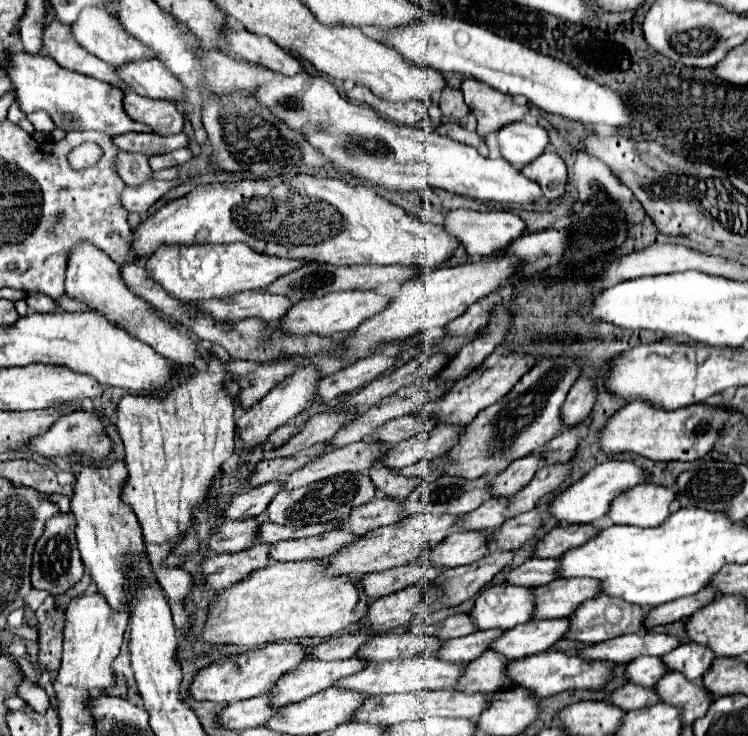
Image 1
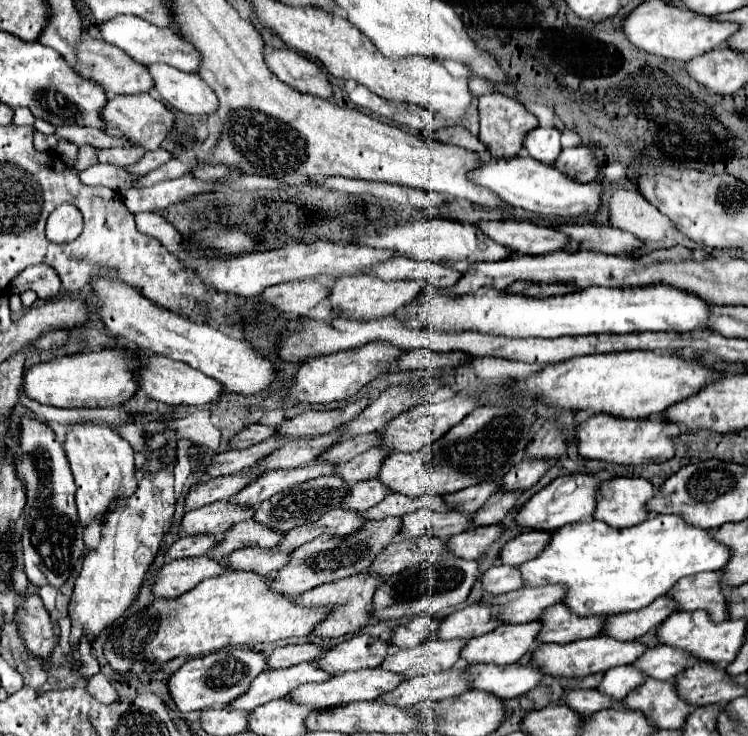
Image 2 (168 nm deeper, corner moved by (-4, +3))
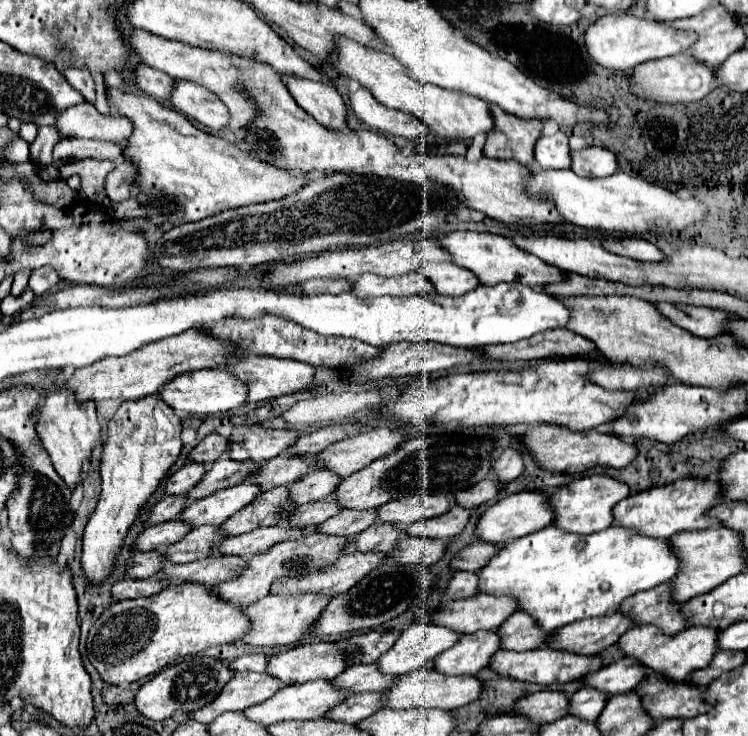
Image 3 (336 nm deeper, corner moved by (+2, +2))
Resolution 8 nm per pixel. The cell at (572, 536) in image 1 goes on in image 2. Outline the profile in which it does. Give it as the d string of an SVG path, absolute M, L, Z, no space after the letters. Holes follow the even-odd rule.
M530 531L522 533L516 539L508 541L500 553L500 559L504 565L522 565L530 561L530 557L538 557L542 549L546 549L546 543L550 543L550 537L554 533L550 531Z

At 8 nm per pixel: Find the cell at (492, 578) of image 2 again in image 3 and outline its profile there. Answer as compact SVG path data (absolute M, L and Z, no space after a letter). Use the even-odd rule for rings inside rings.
M454 572L448 586L442 590L442 594L444 594L444 598L460 600L460 598L474 596L476 588L478 588L476 572Z

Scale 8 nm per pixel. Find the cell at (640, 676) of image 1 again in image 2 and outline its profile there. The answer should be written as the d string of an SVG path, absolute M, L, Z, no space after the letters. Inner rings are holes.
M634 665L612 667L606 671L604 681L600 683L598 689L614 699L624 699L632 689L636 689L642 683L642 679L646 679L646 673L634 669Z

